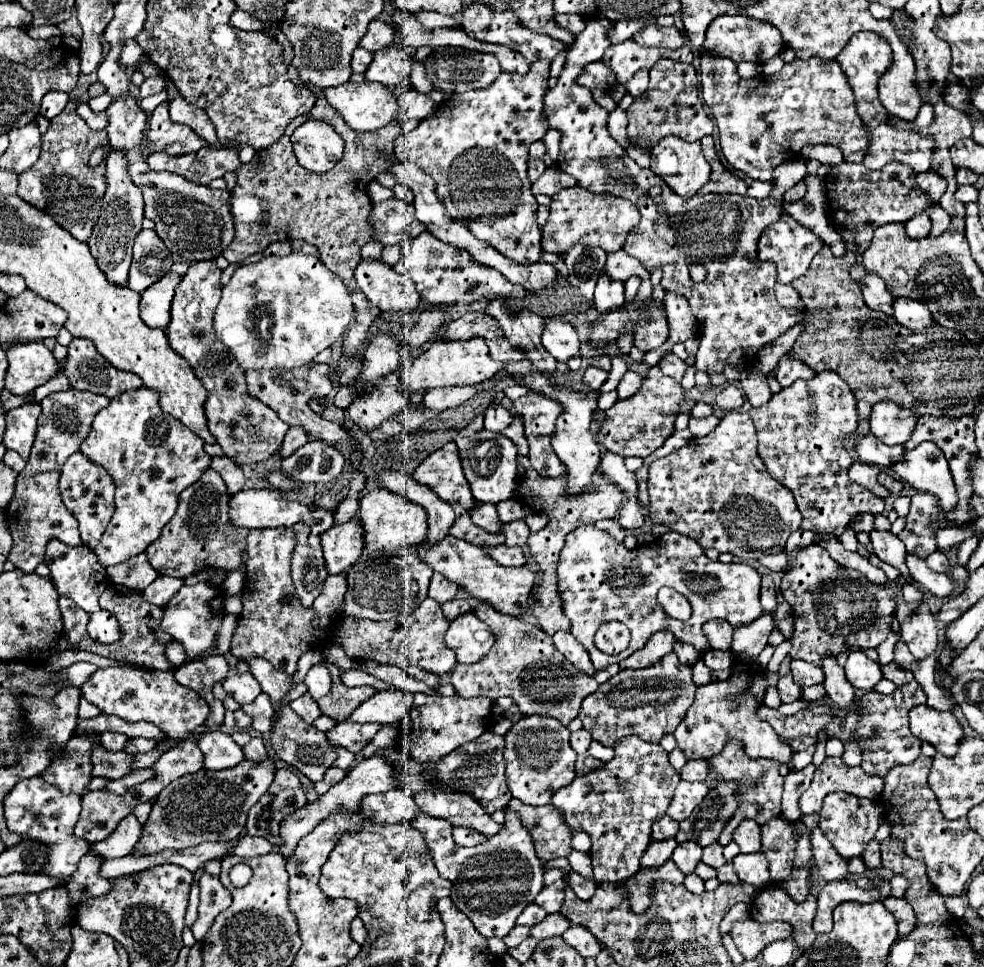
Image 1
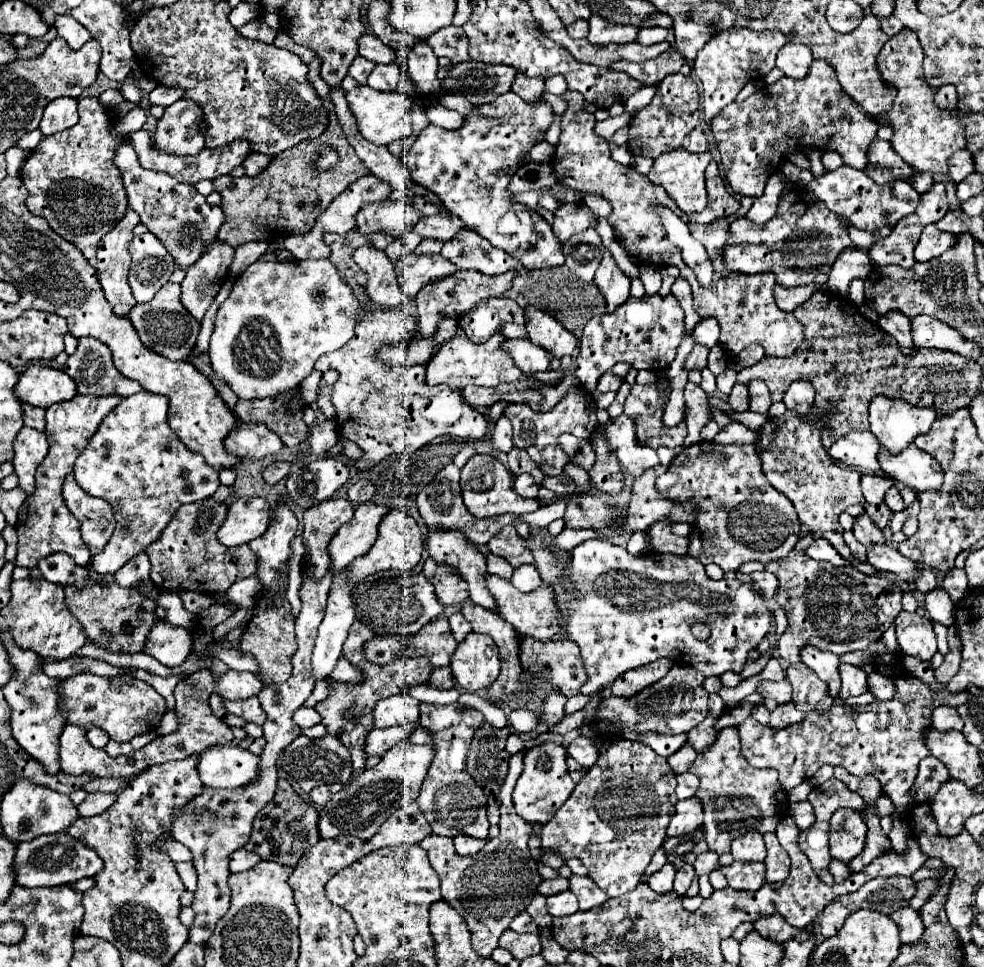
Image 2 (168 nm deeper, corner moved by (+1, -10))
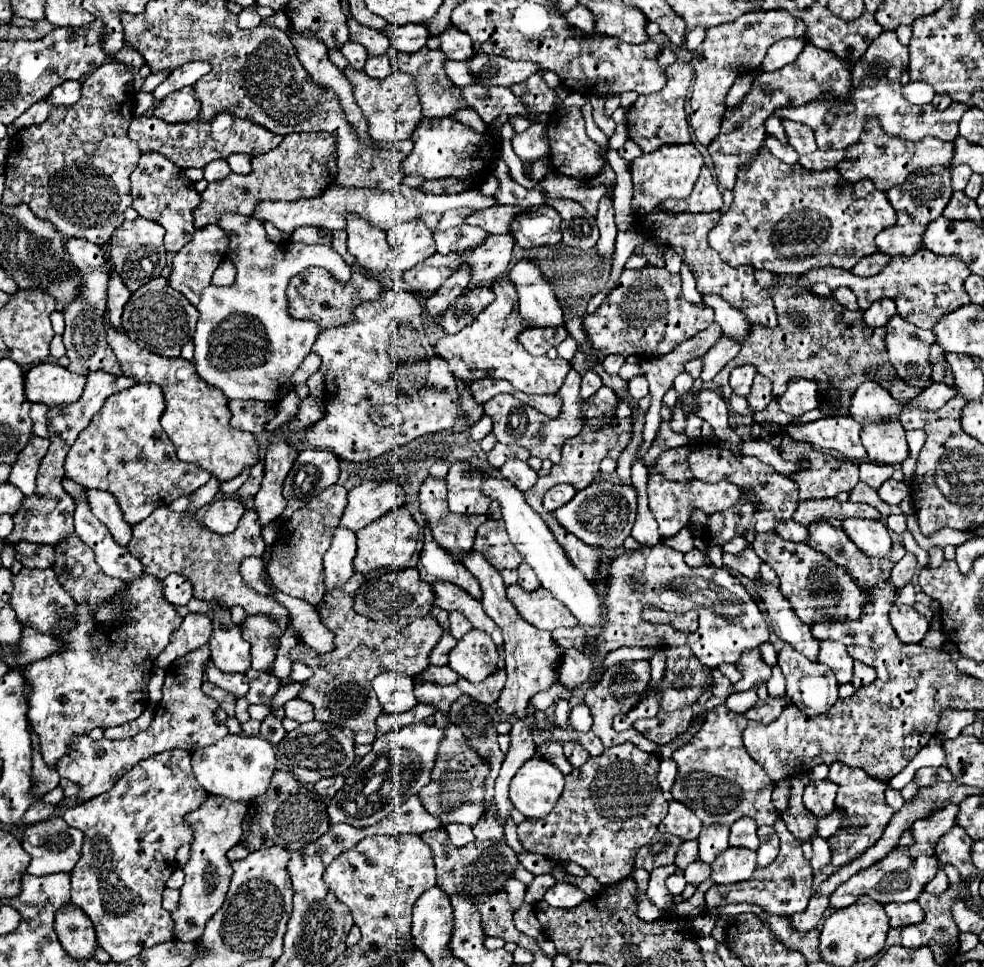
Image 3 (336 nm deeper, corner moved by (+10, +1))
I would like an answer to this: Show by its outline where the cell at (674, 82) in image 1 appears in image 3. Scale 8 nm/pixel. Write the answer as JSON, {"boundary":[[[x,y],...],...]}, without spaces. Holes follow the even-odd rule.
{"boundary":[[[676,60],[666,68],[666,86],[656,94],[638,96],[634,106],[628,110],[626,114],[628,136],[642,148],[642,152],[654,152],[662,144],[688,144],[692,140],[692,132],[684,110],[690,80],[692,80],[690,64]]]}

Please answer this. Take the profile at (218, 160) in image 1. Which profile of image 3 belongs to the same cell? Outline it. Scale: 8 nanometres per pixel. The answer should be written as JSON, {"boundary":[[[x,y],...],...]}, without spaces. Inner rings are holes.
{"boundary":[[[218,114],[212,118],[212,122],[188,122],[188,124],[166,124],[164,120],[158,120],[154,116],[138,116],[132,120],[128,128],[128,136],[138,142],[140,152],[158,152],[182,170],[188,168],[204,168],[208,162],[216,158],[228,158],[236,152],[246,152],[252,156],[264,154],[280,144],[284,136],[276,136],[270,130],[264,130],[262,126],[256,126],[254,122],[232,118],[228,114]]]}

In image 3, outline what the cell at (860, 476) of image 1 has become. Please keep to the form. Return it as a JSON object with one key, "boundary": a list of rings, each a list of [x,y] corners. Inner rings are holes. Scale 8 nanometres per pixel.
{"boundary":[[[870,460],[860,462],[860,480],[870,488],[878,488],[882,482],[886,482],[892,476],[892,472],[894,472],[892,466],[880,466]]]}

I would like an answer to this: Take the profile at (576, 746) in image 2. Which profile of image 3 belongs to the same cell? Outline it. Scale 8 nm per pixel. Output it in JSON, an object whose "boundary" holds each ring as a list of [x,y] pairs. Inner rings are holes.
{"boundary":[[[564,742],[564,754],[566,754],[568,762],[570,762],[574,768],[576,768],[576,766],[582,766],[582,764],[590,758],[588,750],[584,750],[582,744],[578,744],[578,742]]]}

